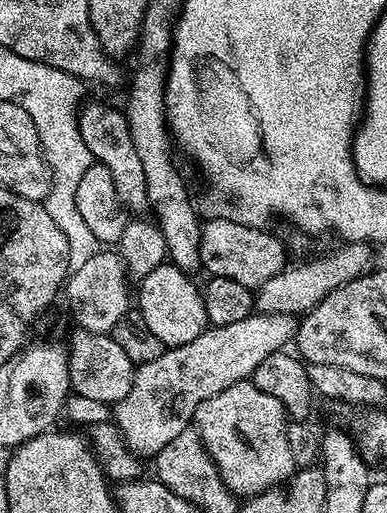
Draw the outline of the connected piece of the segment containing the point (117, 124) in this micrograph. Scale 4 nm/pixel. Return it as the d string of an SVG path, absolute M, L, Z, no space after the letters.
M110 104L81 105L78 113L80 136L84 138L84 146L92 150L95 161L108 166L112 174L112 182L116 186L116 198L120 198L123 208L130 214L142 214L150 207L148 202L148 186L144 179L144 162L136 155L136 145L132 142L132 130L126 121L125 111L113 108Z

